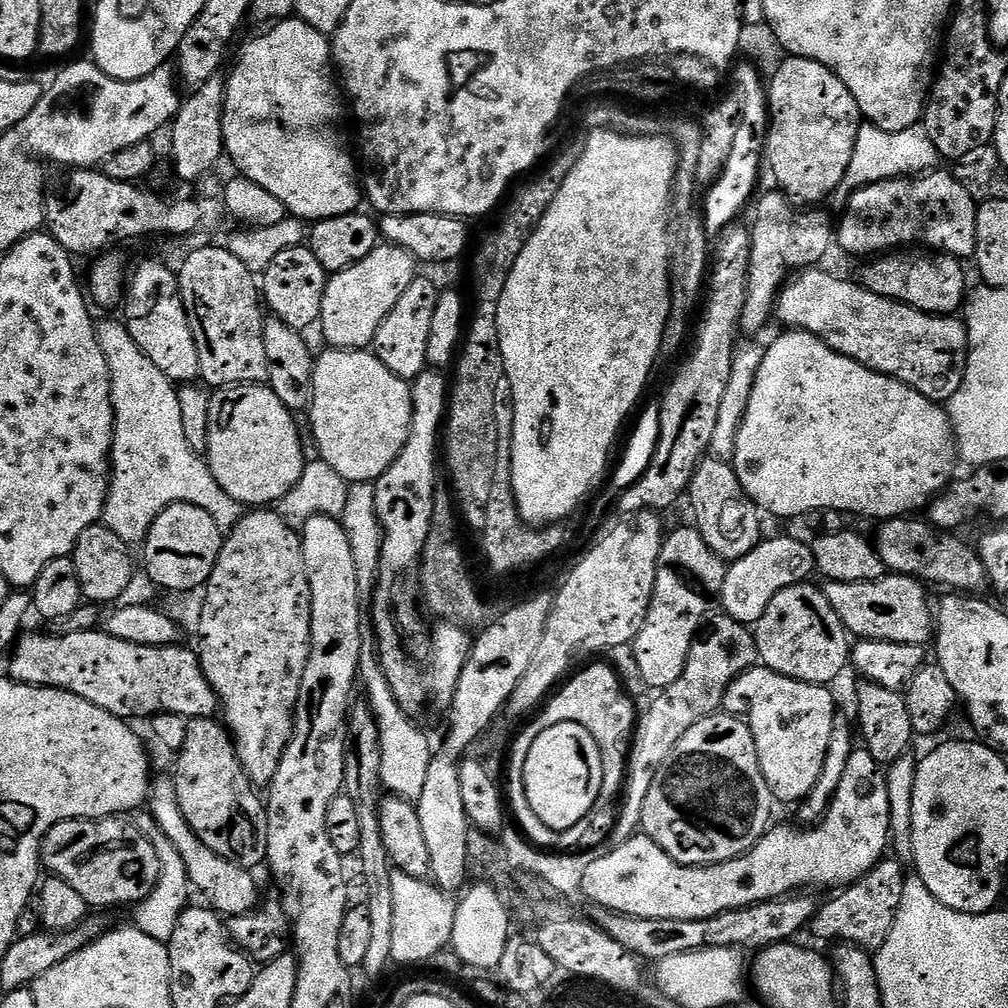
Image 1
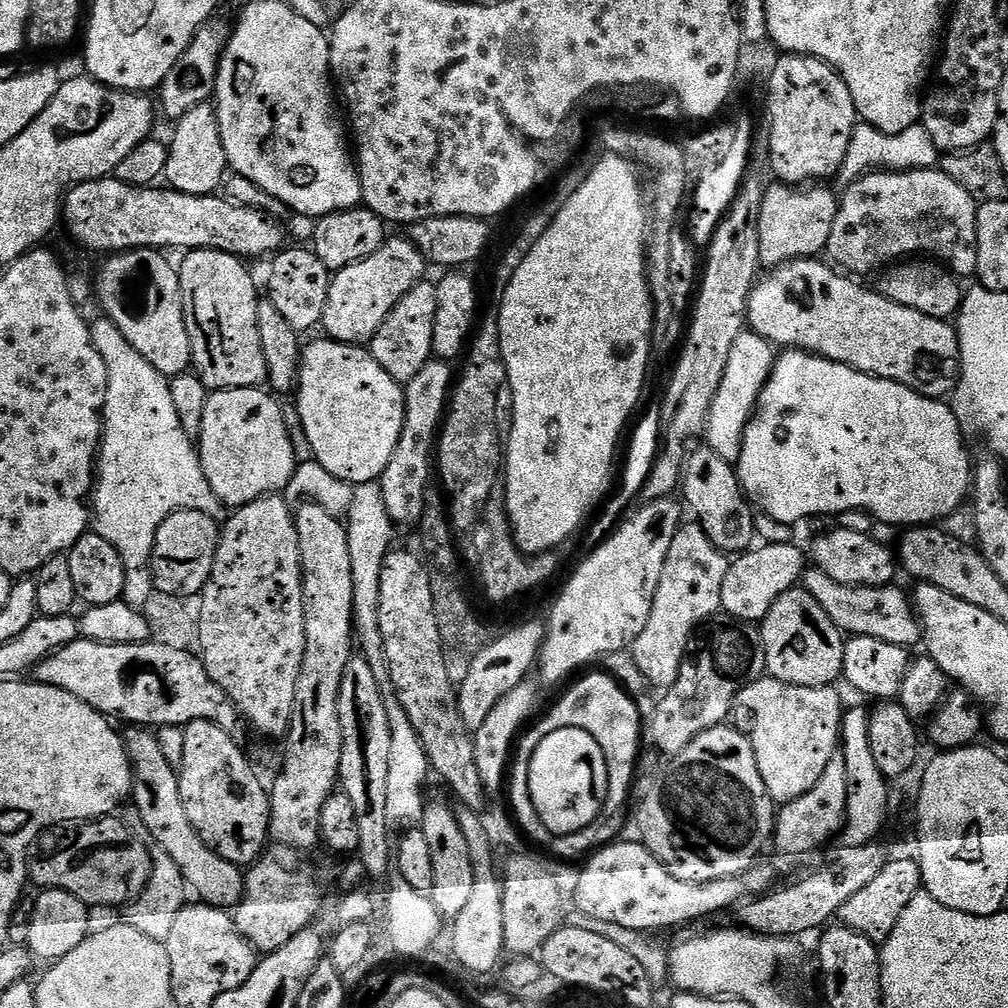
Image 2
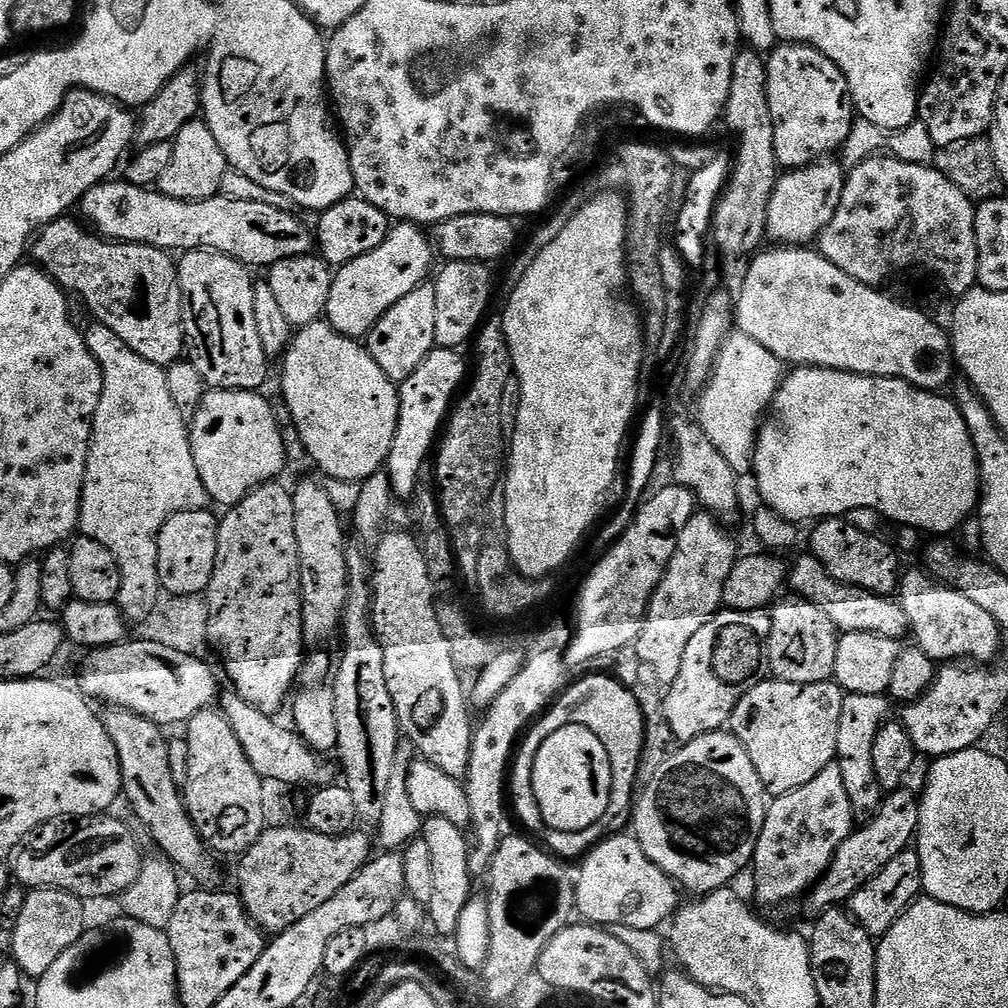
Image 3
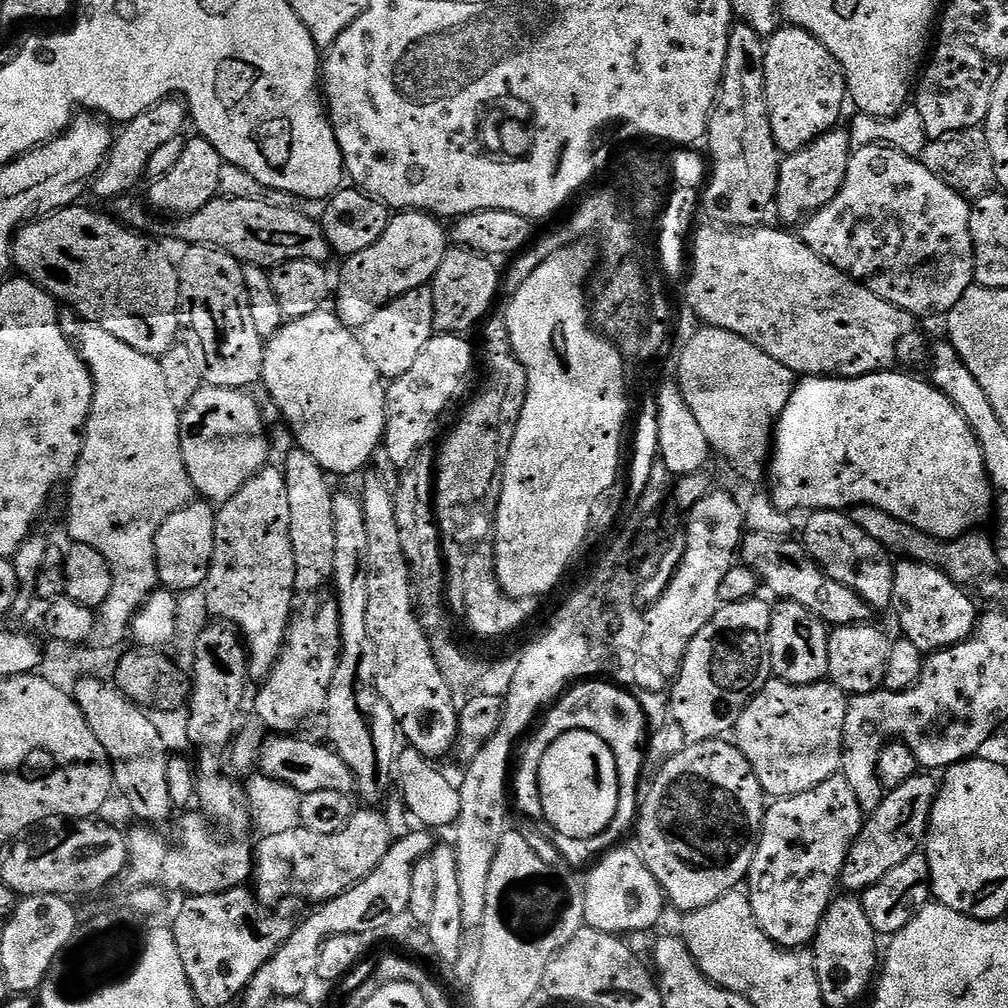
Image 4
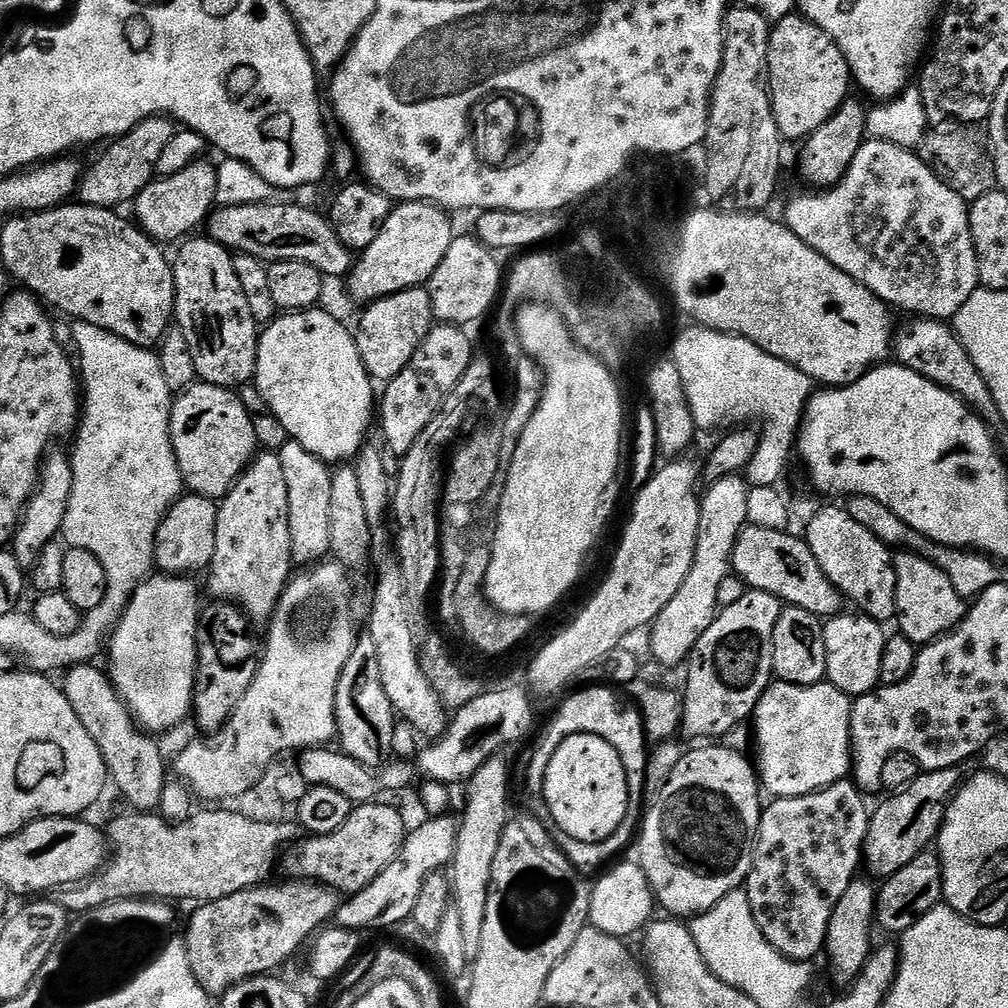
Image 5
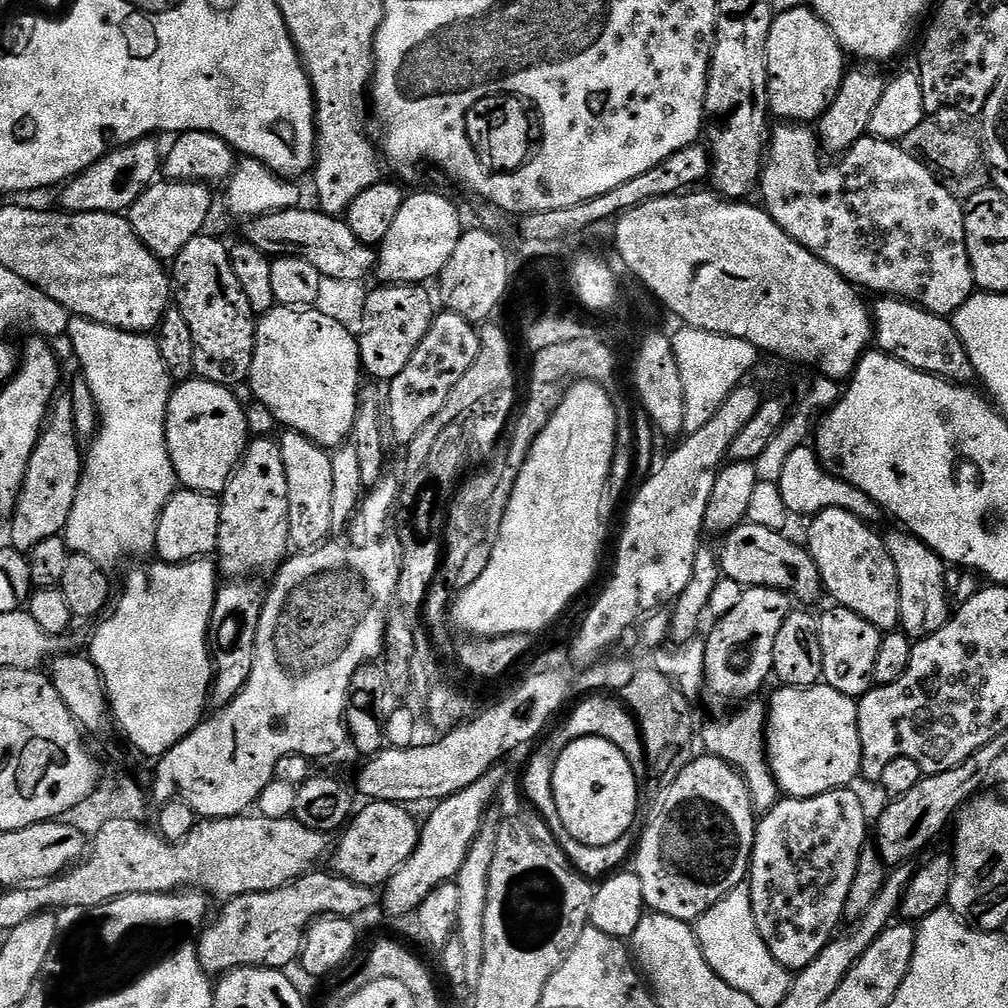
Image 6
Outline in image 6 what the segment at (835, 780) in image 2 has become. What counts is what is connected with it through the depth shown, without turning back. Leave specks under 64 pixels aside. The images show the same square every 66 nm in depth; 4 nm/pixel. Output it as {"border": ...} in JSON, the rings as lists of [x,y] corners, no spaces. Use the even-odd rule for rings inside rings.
{"border":[[[851,787],[835,788],[826,794],[818,794],[814,798],[798,798],[797,800],[780,798],[777,799],[773,808],[768,809],[767,812],[759,817],[754,846],[752,847],[752,863],[746,877],[746,887],[750,890],[754,922],[758,922],[758,934],[762,934],[762,942],[766,942],[770,954],[774,954],[774,958],[783,968],[799,970],[810,966],[810,962],[814,962],[814,958],[818,958],[818,954],[829,944],[832,937],[837,935],[838,929],[841,927],[840,920],[843,921],[845,919],[846,894],[850,894],[850,882],[854,882],[854,874],[858,870],[860,852],[866,847],[867,840],[864,839],[867,836],[869,839],[870,836],[870,820],[868,824],[868,816],[864,813],[864,804],[860,801],[859,794],[852,791]]]}

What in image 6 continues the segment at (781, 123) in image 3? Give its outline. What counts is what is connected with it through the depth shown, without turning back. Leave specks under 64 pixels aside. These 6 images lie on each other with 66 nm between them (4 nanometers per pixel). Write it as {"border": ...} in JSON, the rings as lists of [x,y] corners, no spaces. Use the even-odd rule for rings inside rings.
{"border":[[[808,6],[777,12],[772,17],[766,54],[769,113],[780,122],[808,126],[819,121],[834,102],[846,71],[846,53],[830,26]]]}

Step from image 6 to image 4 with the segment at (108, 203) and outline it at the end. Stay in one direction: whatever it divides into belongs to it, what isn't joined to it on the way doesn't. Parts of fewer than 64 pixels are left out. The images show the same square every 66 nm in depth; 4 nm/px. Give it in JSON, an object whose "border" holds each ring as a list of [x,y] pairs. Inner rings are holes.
{"border":[[[169,98],[158,102],[154,106],[150,106],[150,110],[146,110],[142,114],[138,114],[138,118],[127,121],[123,125],[124,128],[119,129],[118,135],[112,144],[112,149],[108,152],[108,159],[100,167],[95,180],[90,185],[91,195],[96,195],[100,198],[110,198],[110,200],[119,199],[122,196],[129,195],[133,191],[132,187],[139,182],[140,179],[145,179],[148,167],[150,166],[150,158],[154,158],[154,153],[164,145],[165,142],[174,142],[181,139],[185,134],[184,127],[189,127],[190,117],[188,115],[188,105],[180,98]]]}

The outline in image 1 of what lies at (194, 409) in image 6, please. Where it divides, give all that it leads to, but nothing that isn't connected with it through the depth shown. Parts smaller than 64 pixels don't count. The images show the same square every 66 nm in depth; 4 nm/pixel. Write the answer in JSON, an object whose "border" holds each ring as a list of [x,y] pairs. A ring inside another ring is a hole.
{"border":[[[234,384],[231,388],[213,391],[211,398],[206,459],[218,486],[222,486],[230,498],[245,506],[275,505],[300,481],[306,463],[300,432],[296,429],[297,417],[278,398],[278,394],[264,384]]]}

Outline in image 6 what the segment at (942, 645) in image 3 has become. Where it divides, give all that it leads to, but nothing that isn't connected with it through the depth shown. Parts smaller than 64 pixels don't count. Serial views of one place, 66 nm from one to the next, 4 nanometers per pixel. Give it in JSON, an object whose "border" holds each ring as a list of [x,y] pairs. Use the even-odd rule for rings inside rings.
{"border":[[[907,530],[887,533],[884,536],[884,545],[894,558],[894,570],[898,570],[898,598],[900,599],[899,631],[909,640],[915,642],[924,640],[934,634],[948,620],[950,607],[949,589],[944,589],[944,571],[946,565],[940,555],[930,551],[917,536]]]}

